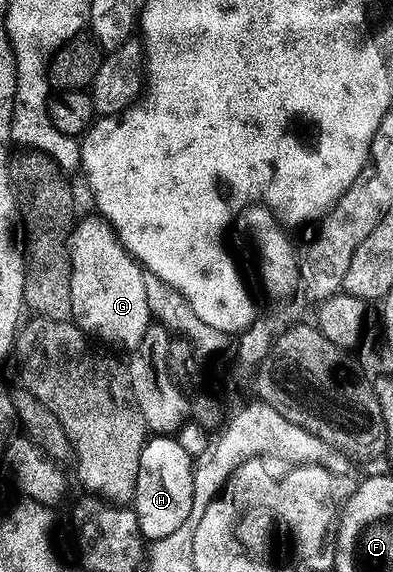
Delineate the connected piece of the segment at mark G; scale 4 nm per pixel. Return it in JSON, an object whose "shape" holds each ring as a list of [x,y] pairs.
{"shape":[[[100,215],[77,222],[70,236],[71,318],[87,338],[99,337],[125,351],[134,350],[152,323],[148,294],[144,292],[147,274],[123,245],[114,229]]]}

